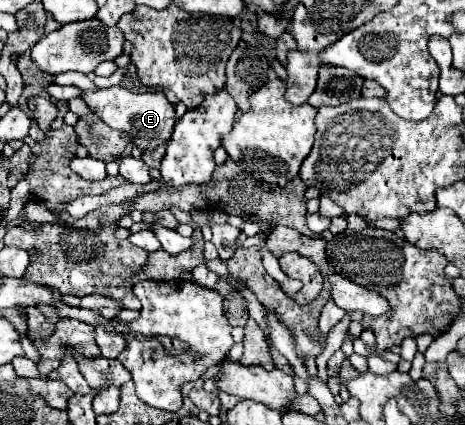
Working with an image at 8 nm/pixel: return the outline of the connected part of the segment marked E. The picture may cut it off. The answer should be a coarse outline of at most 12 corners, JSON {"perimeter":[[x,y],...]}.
{"perimeter":[[83,92],[113,130],[145,152],[167,144],[175,106],[163,92]]}

